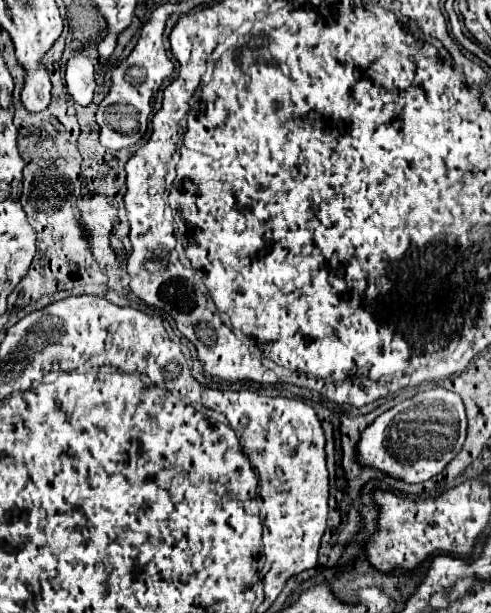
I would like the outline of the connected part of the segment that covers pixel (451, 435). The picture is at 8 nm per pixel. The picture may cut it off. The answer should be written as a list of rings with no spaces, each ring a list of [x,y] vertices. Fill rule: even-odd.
[[[432,388],[380,414],[360,434],[354,460],[360,468],[378,470],[406,484],[422,484],[440,474],[446,464],[462,450],[464,436],[466,414],[460,396],[444,388]]]

